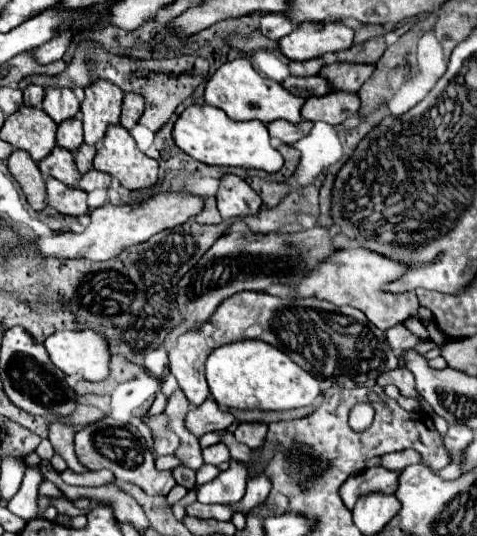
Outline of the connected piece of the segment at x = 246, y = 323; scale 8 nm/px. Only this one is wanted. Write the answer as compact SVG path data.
M238 292L230 296L212 318L202 324L198 330L188 330L178 338L174 350L168 352L170 358L170 372L176 376L178 386L184 390L190 404L202 404L210 392L204 378L204 364L212 350L222 344L230 344L244 338L244 332L260 324L264 328L262 340L276 346L284 354L288 354L298 366L310 372L314 378L340 378L348 376L356 384L370 384L382 372L398 368L398 358L386 340L386 334L378 330L360 310L350 306L334 306L316 298L278 298L266 292Z

